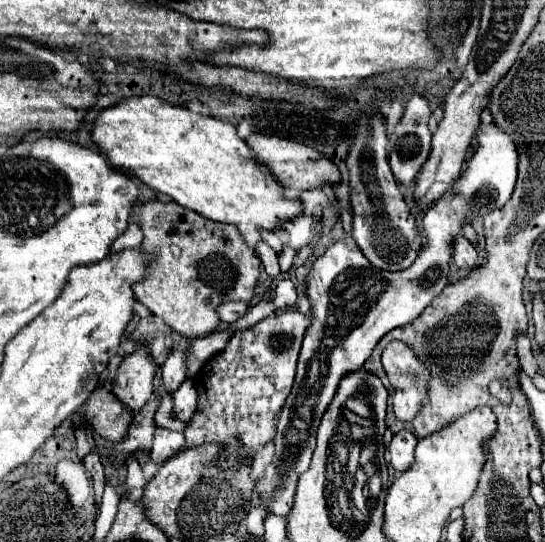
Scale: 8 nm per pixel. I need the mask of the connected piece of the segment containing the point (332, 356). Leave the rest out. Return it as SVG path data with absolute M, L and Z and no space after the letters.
M486 108L481 113L480 127L476 133L476 145L472 147L472 157L466 161L466 167L462 175L454 181L452 189L446 191L426 213L422 219L424 225L424 235L426 243L420 249L420 255L416 261L404 269L404 271L380 271L374 265L368 263L368 259L362 255L358 249L356 241L352 237L344 237L338 243L330 245L322 257L318 257L306 275L306 295L310 301L310 325L306 329L304 341L302 341L302 351L298 357L298 369L296 369L296 381L292 387L292 393L288 395L288 401L284 405L284 413L278 417L278 431L274 437L274 457L264 469L264 479L260 483L260 503L266 507L266 515L282 515L286 517L292 509L294 493L296 493L296 483L298 477L310 467L312 453L316 449L316 433L322 415L326 413L330 401L336 395L336 389L344 375L356 373L362 369L364 361L370 357L372 349L376 343L392 329L402 327L410 321L414 321L432 301L432 297L440 295L440 291L448 285L448 271L450 271L450 261L452 261L452 241L456 237L464 237L462 227L466 223L472 223L474 213L486 215L492 213L494 209L500 209L512 195L514 185L518 179L518 145L516 141L502 131L500 127L494 125L492 113Z

